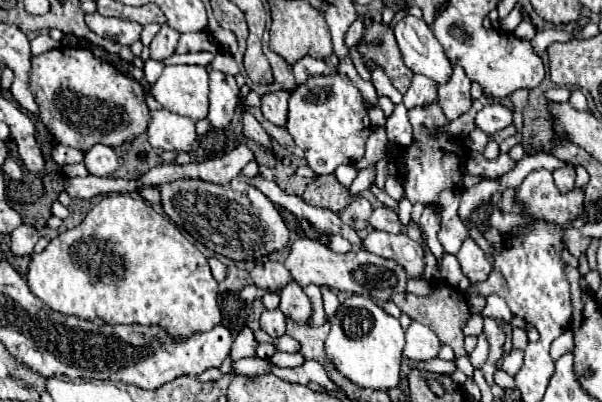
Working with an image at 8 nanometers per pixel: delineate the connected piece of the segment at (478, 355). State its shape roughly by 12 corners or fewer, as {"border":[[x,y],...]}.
{"border":[[479,336],[475,350],[469,354],[471,364],[481,368],[487,360],[489,344]]}

